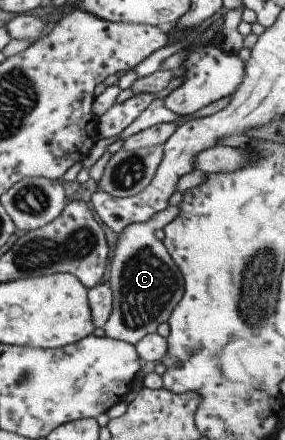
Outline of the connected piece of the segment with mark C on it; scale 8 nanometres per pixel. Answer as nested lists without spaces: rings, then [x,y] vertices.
[[[177,206],[154,214],[142,223],[133,223],[118,233],[116,250],[108,264],[108,287],[111,291],[111,312],[104,324],[107,338],[137,344],[144,336],[155,333],[161,323],[166,323],[171,311],[183,296],[183,279],[170,259],[162,241],[153,232],[162,229],[177,216]]]

